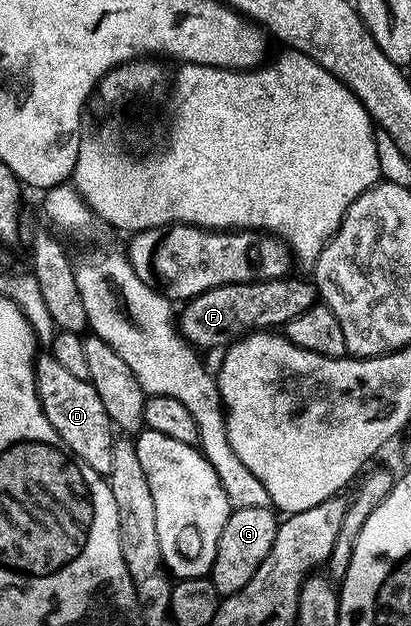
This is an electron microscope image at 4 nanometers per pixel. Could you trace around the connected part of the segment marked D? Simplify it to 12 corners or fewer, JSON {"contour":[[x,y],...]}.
{"contour":[[37,356],[50,427],[94,472],[112,466],[114,426],[83,376]]}

